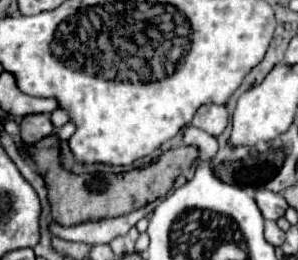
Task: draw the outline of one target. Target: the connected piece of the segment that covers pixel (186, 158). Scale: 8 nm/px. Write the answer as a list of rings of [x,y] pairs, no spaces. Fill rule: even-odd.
[[[56,134],[46,136],[44,140],[40,140],[34,146],[22,144],[20,150],[26,152],[26,156],[36,162],[38,174],[46,180],[48,198],[50,198],[50,204],[52,204],[52,218],[62,226],[80,224],[80,222],[86,222],[86,220],[122,216],[126,212],[142,208],[148,202],[166,196],[170,192],[170,188],[174,186],[174,180],[180,176],[180,172],[184,168],[190,168],[192,162],[196,160],[196,154],[194,154],[192,148],[186,148],[186,146],[184,148],[172,148],[144,168],[134,168],[130,172],[114,174],[114,178],[106,178],[106,192],[104,190],[100,192],[100,188],[96,188],[96,190],[88,188],[88,174],[72,174],[62,166],[60,140],[58,140]]]

